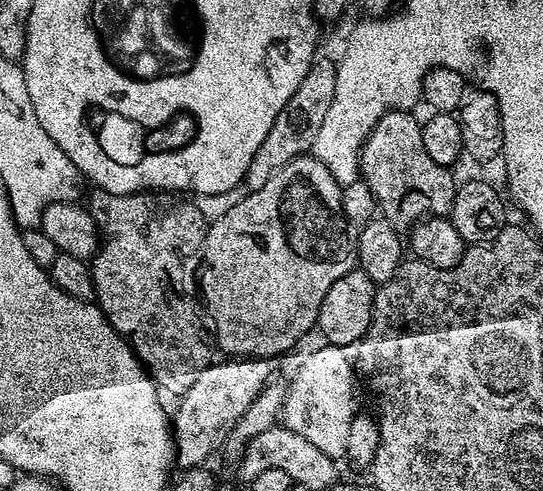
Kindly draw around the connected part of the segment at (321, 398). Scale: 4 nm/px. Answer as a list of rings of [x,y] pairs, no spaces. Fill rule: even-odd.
[[[322,345],[295,371],[287,387],[287,396],[281,416],[282,426],[301,433],[321,453],[339,457],[345,451],[345,418],[343,419],[343,383],[357,379],[348,348]]]

